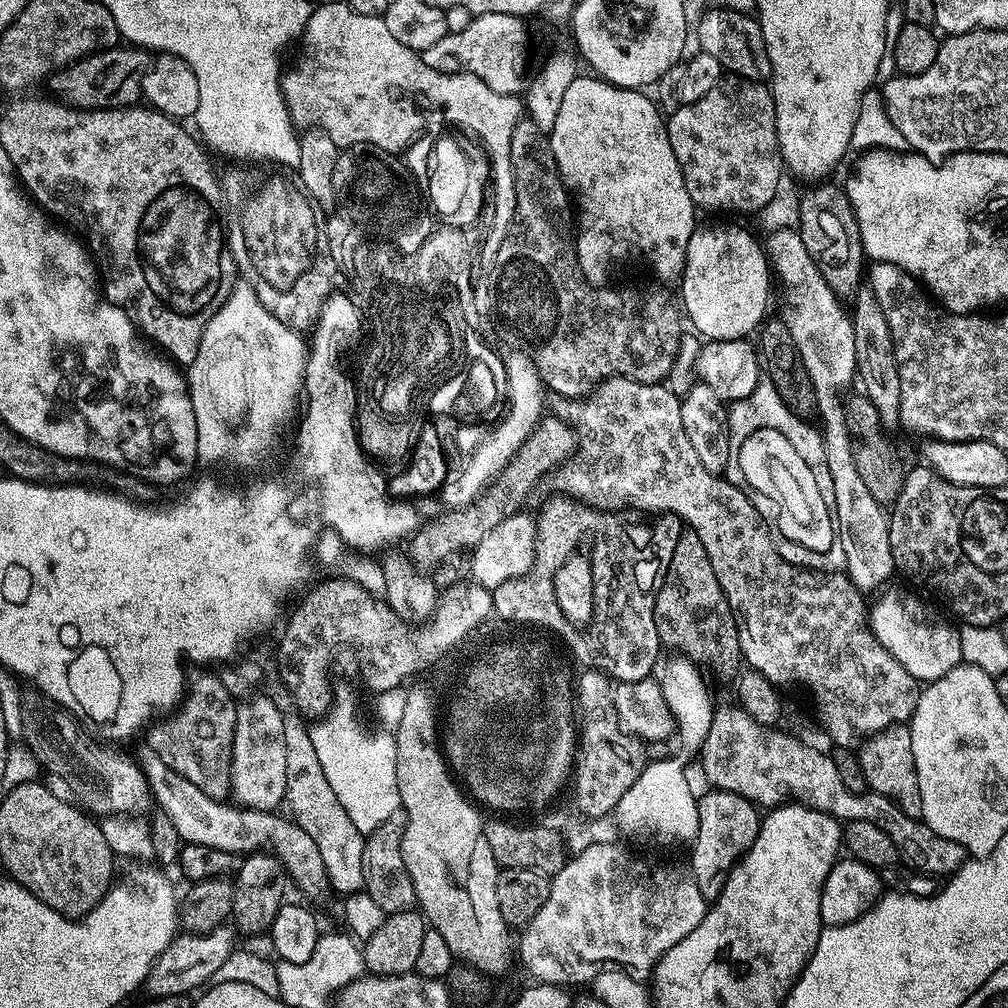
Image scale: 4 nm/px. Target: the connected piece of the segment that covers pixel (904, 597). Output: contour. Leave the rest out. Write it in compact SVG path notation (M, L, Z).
M888 586L879 593L876 605L870 608L872 635L918 682L931 682L942 678L951 668L961 663L959 631L951 628L936 612L931 612L922 601L900 588Z

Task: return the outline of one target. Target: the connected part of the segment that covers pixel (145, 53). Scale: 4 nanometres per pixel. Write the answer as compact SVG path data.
M135 46L105 48L103 52L96 52L92 56L81 56L67 68L55 73L54 81L56 80L57 90L64 92L63 99L71 107L85 110L128 110L141 103L144 94L144 79L151 71L153 61L153 53L146 48Z

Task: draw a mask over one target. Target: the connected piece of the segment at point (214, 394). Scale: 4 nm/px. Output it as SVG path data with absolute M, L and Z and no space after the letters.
M237 282L226 302L210 318L200 339L198 354L192 364L187 365L188 393L194 406L194 422L198 430L196 454L201 461L220 460L229 456L232 460L248 460L256 456L272 440L280 419L287 412L300 386L306 364L306 348L300 341L301 333L286 326L274 314L262 306L256 291L247 282Z

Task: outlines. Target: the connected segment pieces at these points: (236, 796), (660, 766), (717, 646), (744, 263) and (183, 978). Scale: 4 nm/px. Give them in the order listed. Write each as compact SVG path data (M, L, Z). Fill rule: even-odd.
M263 696L253 697L251 700L241 703L237 707L234 742L232 743L232 756L231 756L231 795L233 799L241 806L248 808L262 809L264 811L275 811L284 802L285 788L286 788L286 754L287 748L284 740L284 717L283 711L279 711L277 706L268 698Z
M682 756L662 758L641 769L633 786L619 799L612 818L622 835L634 842L672 846L691 843L698 828L698 800L690 792L684 772L688 760Z
M684 530L678 538L673 557L663 570L655 593L653 616L661 645L681 652L685 661L691 662L709 677L735 681L742 668L736 623L722 588L714 578L714 568L706 558L706 550L690 530Z
M728 224L697 225L687 243L687 252L684 255L684 269L680 275L680 304L693 328L703 339L724 341L741 340L755 333L767 315L768 292L772 274L767 253L742 228Z
M222 923L209 932L184 930L177 934L170 942L170 946L166 946L166 950L154 962L154 966L148 972L147 995L149 997L169 996L170 994L187 996L203 989L214 970L217 970L218 966L238 948L237 929L232 926L231 928L228 927L227 923Z

